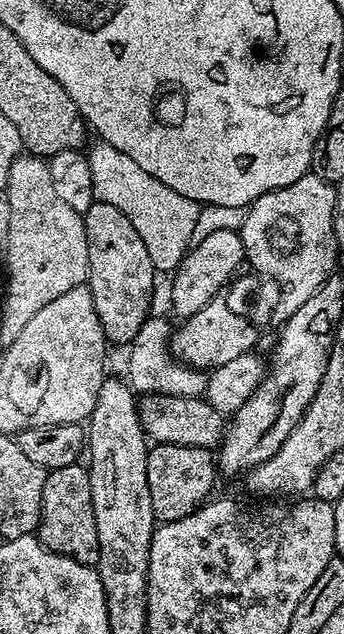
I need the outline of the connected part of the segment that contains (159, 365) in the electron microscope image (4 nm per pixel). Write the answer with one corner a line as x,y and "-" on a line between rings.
146,317
139,335
128,346
129,377
128,384
137,395
164,395
166,397
199,397
205,391
206,374
199,369
184,365
169,352
168,340
171,336
171,325
161,317

